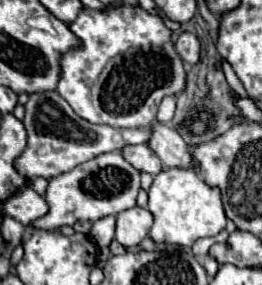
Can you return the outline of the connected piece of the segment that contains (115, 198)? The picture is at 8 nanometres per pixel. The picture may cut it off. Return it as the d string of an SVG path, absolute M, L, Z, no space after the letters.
M105 152L79 164L77 168L65 174L51 178L45 192L49 210L45 216L33 220L31 226L55 232L61 226L73 226L77 220L95 222L109 214L119 214L127 208L133 208L137 192L139 192L139 170L133 168L119 152Z

